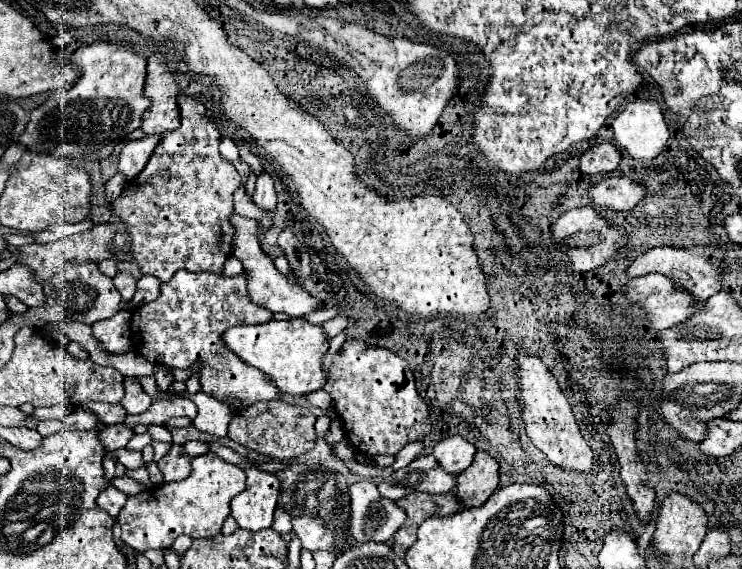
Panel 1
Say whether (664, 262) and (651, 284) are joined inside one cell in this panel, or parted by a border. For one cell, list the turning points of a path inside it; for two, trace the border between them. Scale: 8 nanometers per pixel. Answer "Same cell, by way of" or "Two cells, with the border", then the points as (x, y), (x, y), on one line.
Two cells, with the border (628, 279), (646, 276), (650, 273), (661, 273), (664, 277), (673, 280), (675, 284), (685, 288), (698, 301)

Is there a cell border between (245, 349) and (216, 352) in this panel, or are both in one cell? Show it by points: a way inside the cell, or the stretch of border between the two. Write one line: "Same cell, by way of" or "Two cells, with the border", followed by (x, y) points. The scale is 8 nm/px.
Two cells, with the border (224, 332), (224, 334), (221, 334), (222, 343), (230, 351), (233, 351), (234, 355), (238, 356), (238, 359), (255, 367)

